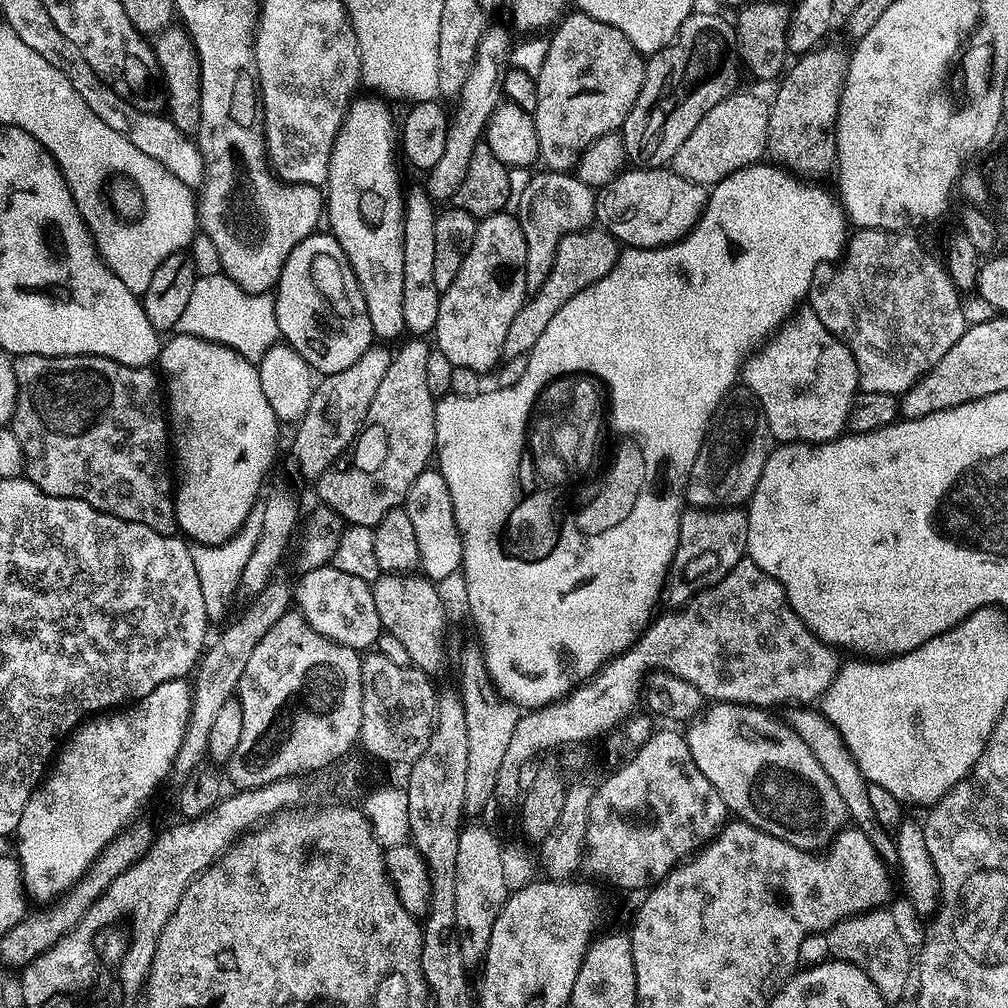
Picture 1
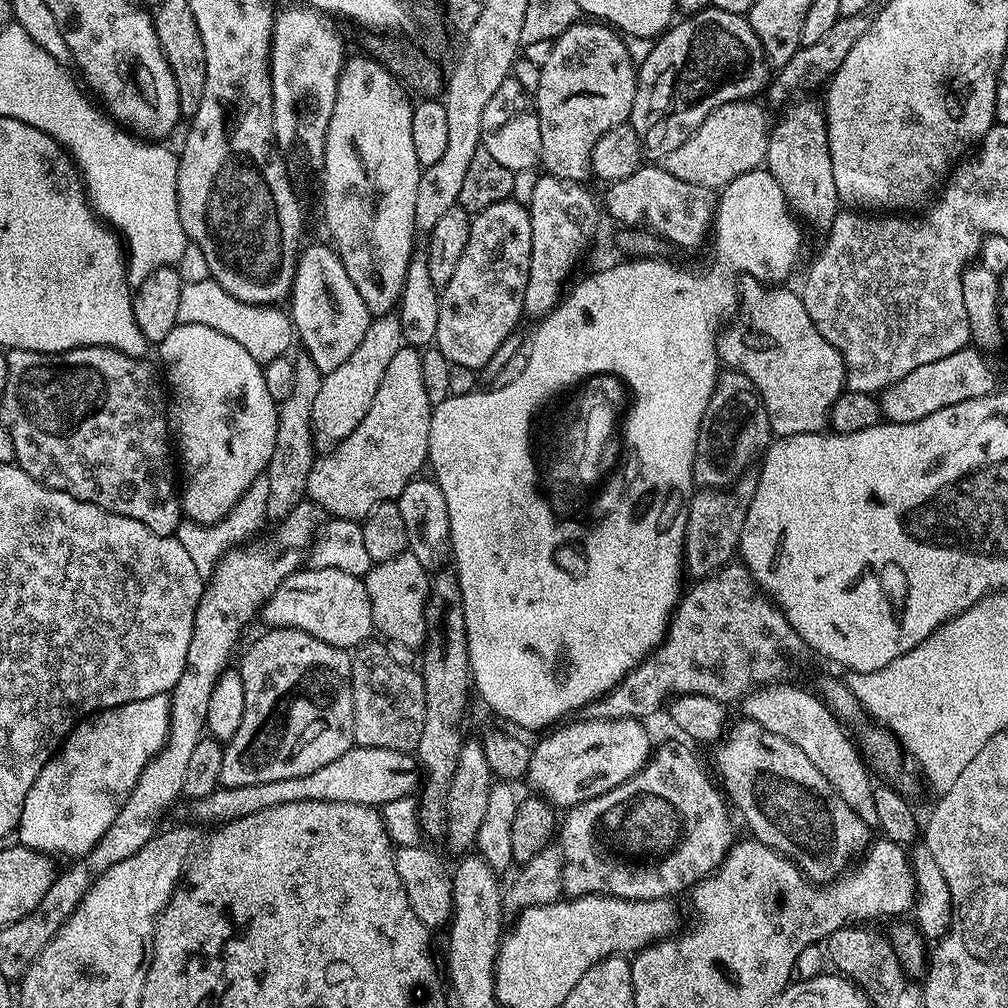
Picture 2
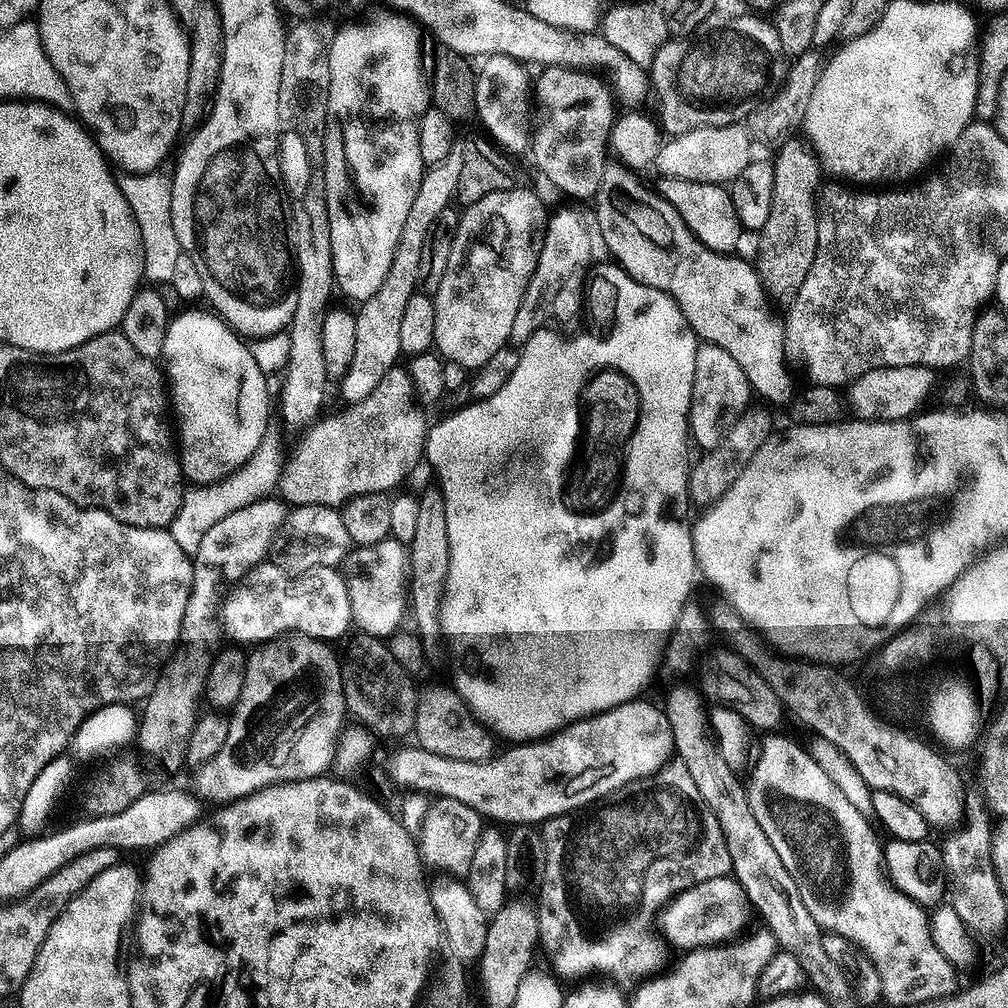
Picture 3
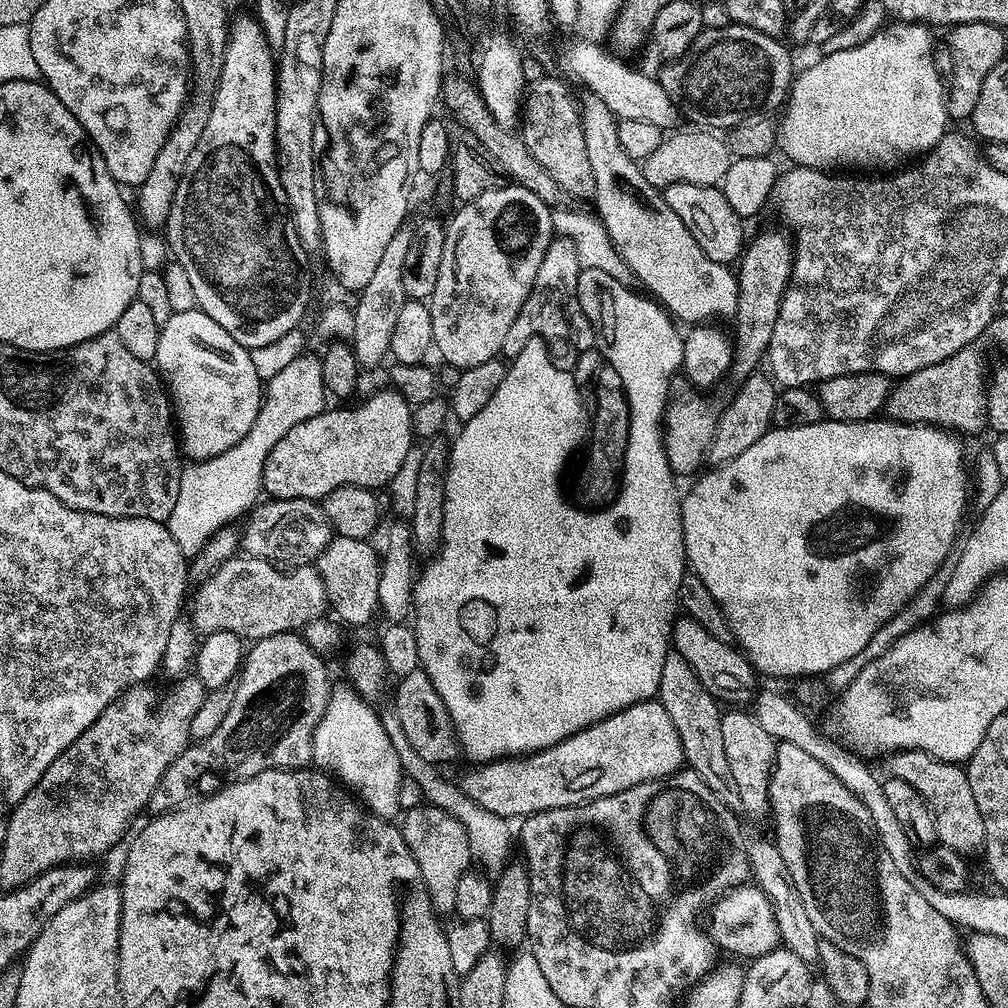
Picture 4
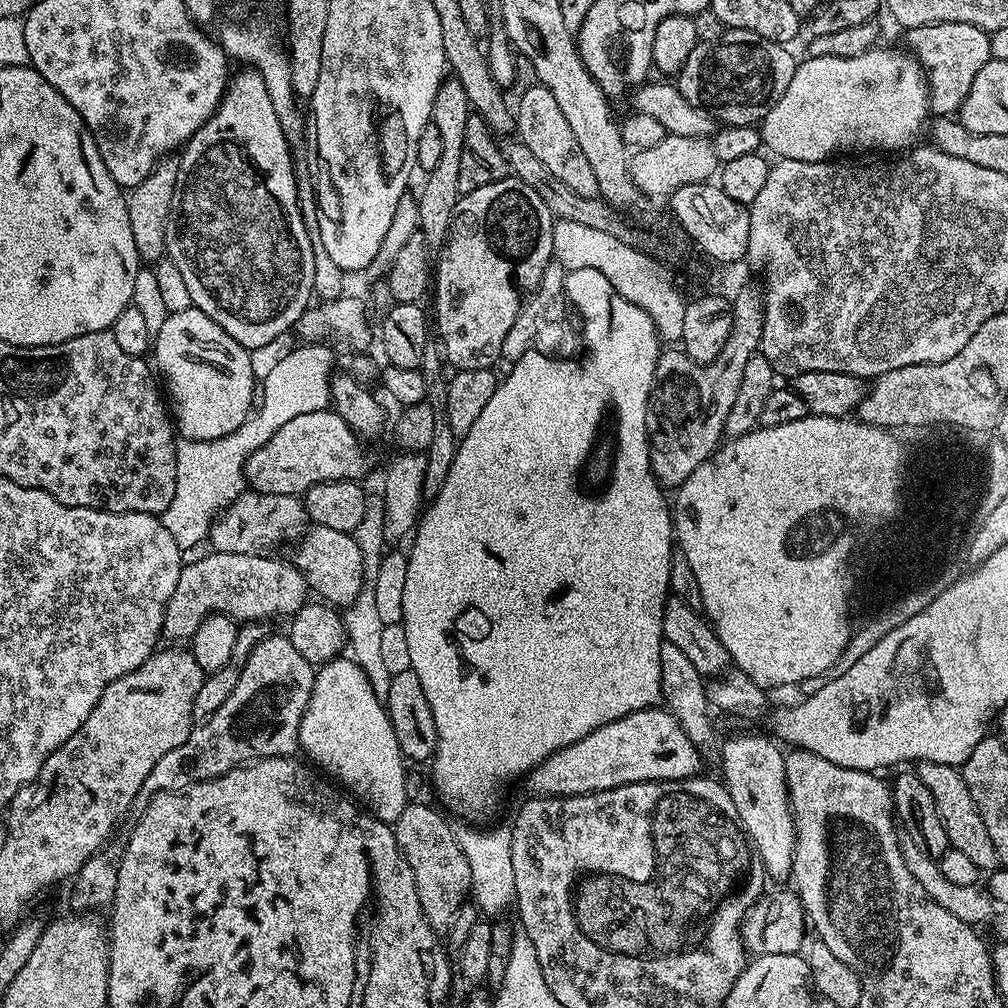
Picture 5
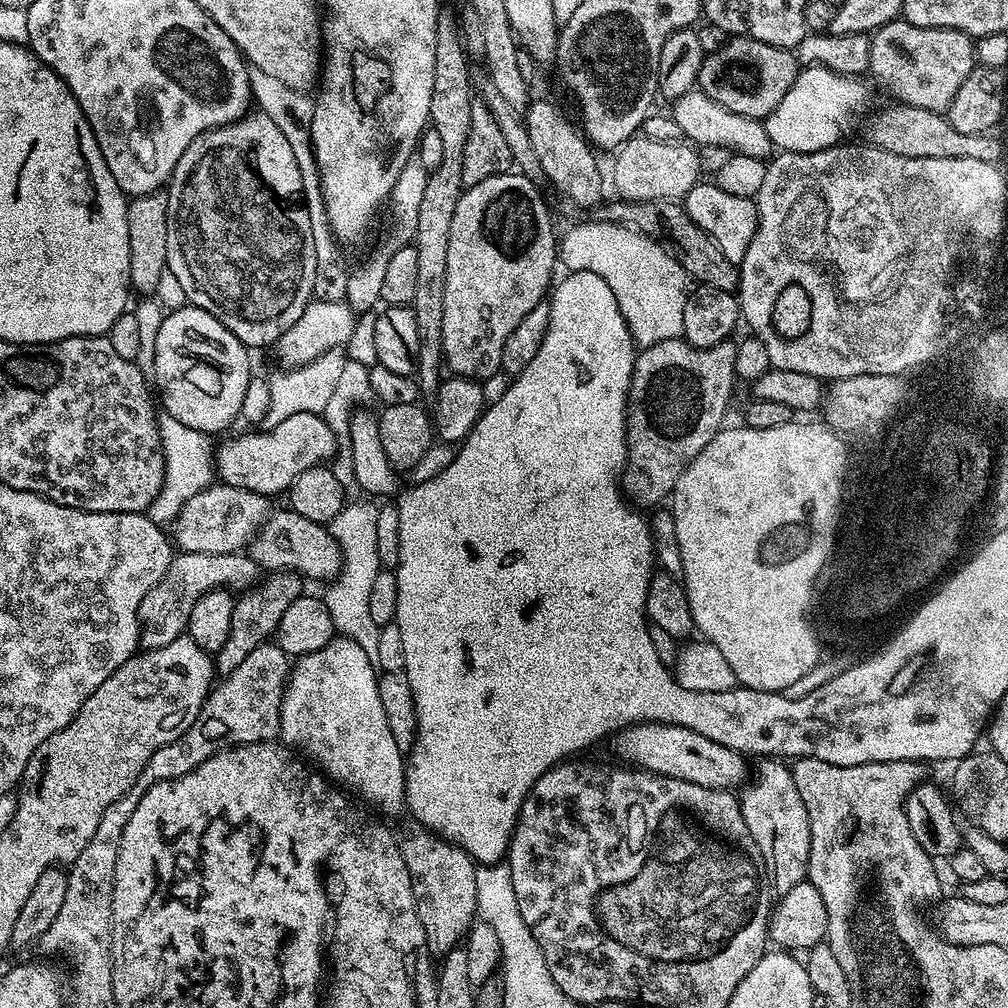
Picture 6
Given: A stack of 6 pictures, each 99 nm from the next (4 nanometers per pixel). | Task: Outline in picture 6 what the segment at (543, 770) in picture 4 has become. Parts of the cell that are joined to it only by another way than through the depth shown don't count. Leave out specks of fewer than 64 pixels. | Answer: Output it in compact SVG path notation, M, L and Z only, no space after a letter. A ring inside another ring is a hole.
M641 722L623 729L615 740L616 752L624 759L621 761L625 765L635 766L645 772L657 772L659 776L721 790L739 789L750 776L750 764L748 768L749 761L745 753L718 746L718 742L710 742L710 738L702 738L702 734L694 734L694 730L677 724Z

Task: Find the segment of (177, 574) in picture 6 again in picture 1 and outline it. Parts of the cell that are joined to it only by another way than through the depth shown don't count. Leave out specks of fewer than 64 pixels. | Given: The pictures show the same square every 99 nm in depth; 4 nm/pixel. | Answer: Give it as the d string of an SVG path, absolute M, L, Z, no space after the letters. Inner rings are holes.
M335 566L315 568L301 577L294 588L294 600L318 634L357 650L368 650L375 645L382 629L369 581L354 578L354 574L346 574L346 570Z

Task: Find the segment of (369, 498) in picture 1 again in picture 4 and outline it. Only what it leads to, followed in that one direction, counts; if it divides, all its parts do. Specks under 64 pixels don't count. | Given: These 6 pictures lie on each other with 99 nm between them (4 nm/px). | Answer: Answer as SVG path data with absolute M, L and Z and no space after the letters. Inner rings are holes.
M387 391L374 393L357 408L329 407L314 418L306 418L306 422L298 422L298 426L287 432L278 442L278 446L274 446L274 450L268 455L264 467L263 491L273 500L302 498L320 502L342 486L353 484L359 488L373 490L387 486L394 478L394 474L398 474L398 466L406 462L406 454L410 454L414 446L413 405L408 403L408 399L400 391Z

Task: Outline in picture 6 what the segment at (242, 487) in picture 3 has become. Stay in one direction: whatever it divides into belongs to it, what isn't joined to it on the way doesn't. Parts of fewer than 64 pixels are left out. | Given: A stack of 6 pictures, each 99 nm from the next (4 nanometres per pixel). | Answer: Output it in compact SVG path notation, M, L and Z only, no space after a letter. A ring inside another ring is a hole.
M173 416L159 417L160 451L164 453L164 481L158 490L158 498L148 507L147 515L158 525L164 526L175 521L180 507L194 494L207 488L214 480L214 448L208 445L209 437L190 426L182 426Z

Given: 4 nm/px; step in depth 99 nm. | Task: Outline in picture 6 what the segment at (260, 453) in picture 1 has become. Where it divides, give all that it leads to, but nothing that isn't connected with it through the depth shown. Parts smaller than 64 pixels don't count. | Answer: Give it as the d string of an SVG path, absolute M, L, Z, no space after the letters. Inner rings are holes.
M185 306L169 311L158 330L158 342L152 363L155 387L157 384L164 391L163 411L182 422L182 426L190 426L205 434L213 434L212 432L220 432L223 428L230 427L232 419L235 421L239 417L242 397L246 395L246 386L250 379L248 355L249 349L242 341L206 310Z

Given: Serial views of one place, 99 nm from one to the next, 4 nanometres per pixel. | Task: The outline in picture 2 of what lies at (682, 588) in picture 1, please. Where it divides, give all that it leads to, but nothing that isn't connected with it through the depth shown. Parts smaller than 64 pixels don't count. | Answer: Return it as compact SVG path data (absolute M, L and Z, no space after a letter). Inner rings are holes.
M747 468L730 490L700 490L688 501L688 521L684 535L683 567L692 578L703 578L733 563L740 547L746 514L758 486L759 471Z

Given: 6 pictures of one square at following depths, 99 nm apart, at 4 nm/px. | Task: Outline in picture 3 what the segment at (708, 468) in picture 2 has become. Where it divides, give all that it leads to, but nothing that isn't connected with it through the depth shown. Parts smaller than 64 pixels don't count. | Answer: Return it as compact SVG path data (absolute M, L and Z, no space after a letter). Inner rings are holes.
M701 343L696 349L696 382L692 387L692 410L690 428L696 432L720 432L727 434L732 425L749 411L748 404L754 400L754 393L746 374L742 374L742 366L734 362L722 346Z

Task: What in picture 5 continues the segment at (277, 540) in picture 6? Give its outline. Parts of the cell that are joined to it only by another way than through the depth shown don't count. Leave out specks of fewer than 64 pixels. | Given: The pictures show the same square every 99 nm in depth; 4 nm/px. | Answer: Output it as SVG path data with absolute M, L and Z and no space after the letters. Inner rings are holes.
M318 524L309 527L303 533L300 542L300 549L296 552L294 565L306 578L309 589L321 601L327 602L329 605L347 606L354 604L366 581L363 572L362 550L359 549L353 533L330 530L326 526Z

